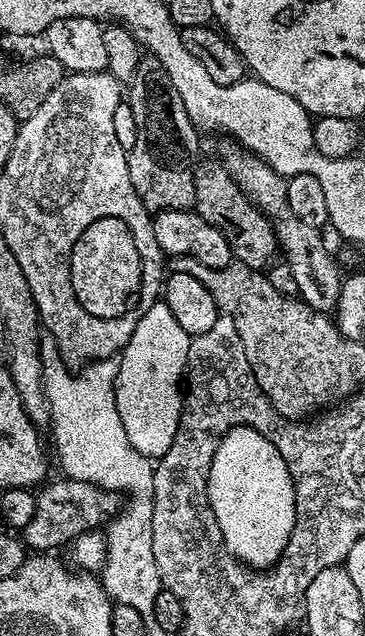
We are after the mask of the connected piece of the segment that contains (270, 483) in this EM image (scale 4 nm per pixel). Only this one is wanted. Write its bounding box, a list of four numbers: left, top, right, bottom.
[208,426,296,568]

